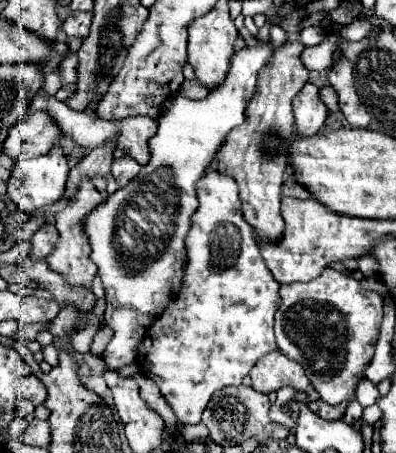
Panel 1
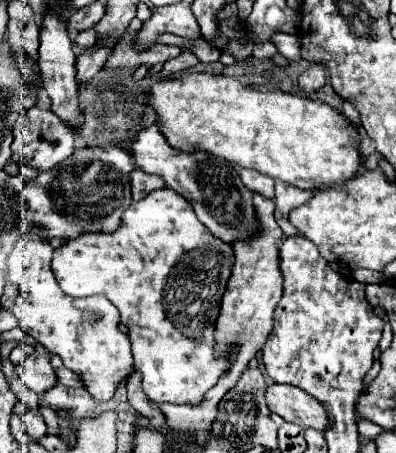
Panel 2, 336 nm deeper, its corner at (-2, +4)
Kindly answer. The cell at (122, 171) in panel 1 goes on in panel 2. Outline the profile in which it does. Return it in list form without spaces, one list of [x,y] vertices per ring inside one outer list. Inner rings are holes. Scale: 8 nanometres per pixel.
[[[133,169],[129,179],[131,179],[133,199],[143,199],[143,197],[147,197],[151,191],[165,187],[165,183],[163,183],[163,179],[161,179],[159,175],[147,175],[147,173],[139,171],[139,169]]]

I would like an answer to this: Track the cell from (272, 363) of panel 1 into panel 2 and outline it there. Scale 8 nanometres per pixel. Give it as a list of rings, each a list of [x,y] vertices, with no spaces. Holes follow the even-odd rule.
[[[273,383],[265,391],[265,401],[267,407],[281,415],[285,421],[297,423],[301,427],[313,427],[313,429],[325,429],[327,427],[327,417],[323,411],[323,405],[307,395],[305,391],[287,385],[287,383]]]

